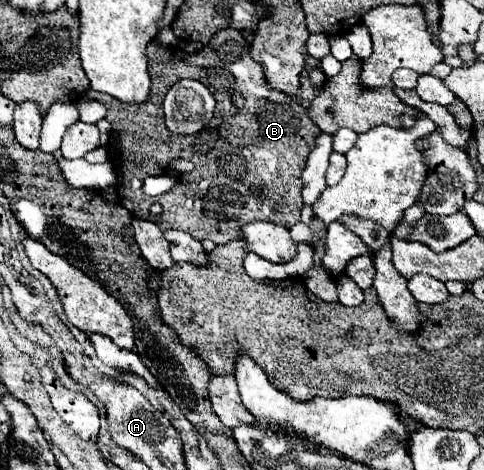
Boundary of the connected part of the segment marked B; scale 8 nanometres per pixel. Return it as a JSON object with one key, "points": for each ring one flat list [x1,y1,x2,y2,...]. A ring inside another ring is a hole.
{"points":[[231,28,221,30,197,54,185,54,181,46,159,46,151,42,147,58,151,92,145,102,122,103,109,94,93,92,93,88,87,88,83,96,107,108,105,118,113,126,107,152,117,172,121,206,137,218,155,222,163,230,183,230,199,242,211,240,215,244,237,240,237,228,251,220,269,220,285,228,295,226,301,220,303,208,301,172,305,170,309,152,315,148,315,138,321,130,309,120,307,108,297,104,291,96,285,96,285,92,273,92,273,88,265,84,265,74,249,56,249,44,243,34],[181,78,195,78,203,84,211,84,213,98,217,100,213,122,197,136,173,136,165,128,161,116,165,92],[237,88,241,88,247,100,241,110,231,104,231,96],[175,158,191,160,195,170,177,176,177,184,169,192,147,196,143,192,143,180,147,176,169,174,169,162],[155,202,163,206,159,218,149,214]]}

